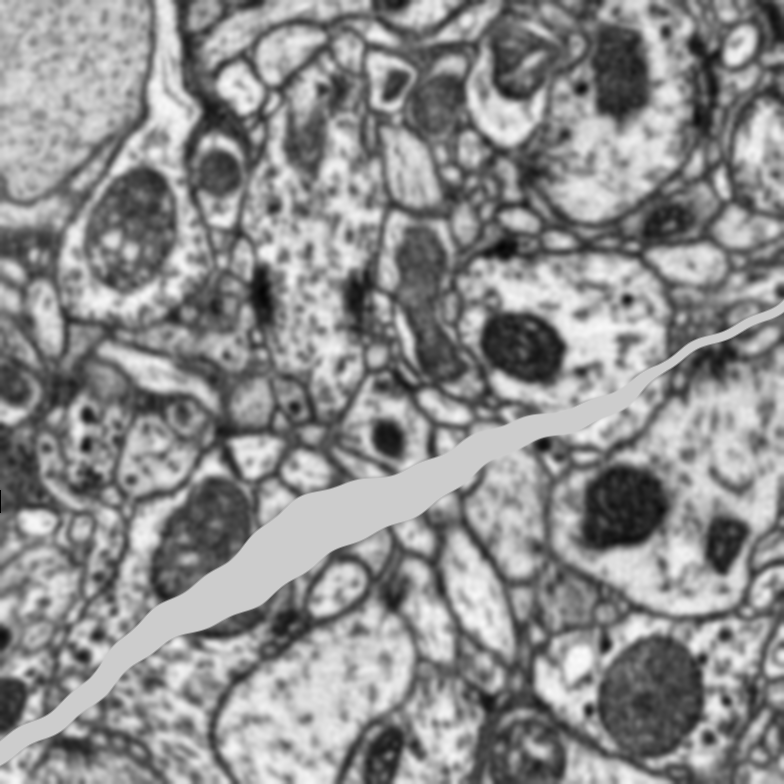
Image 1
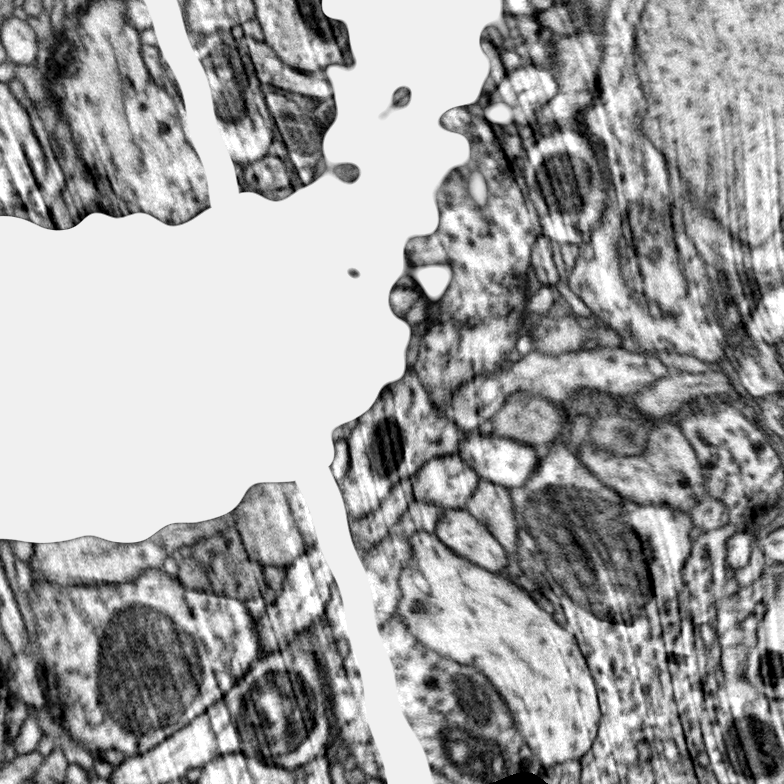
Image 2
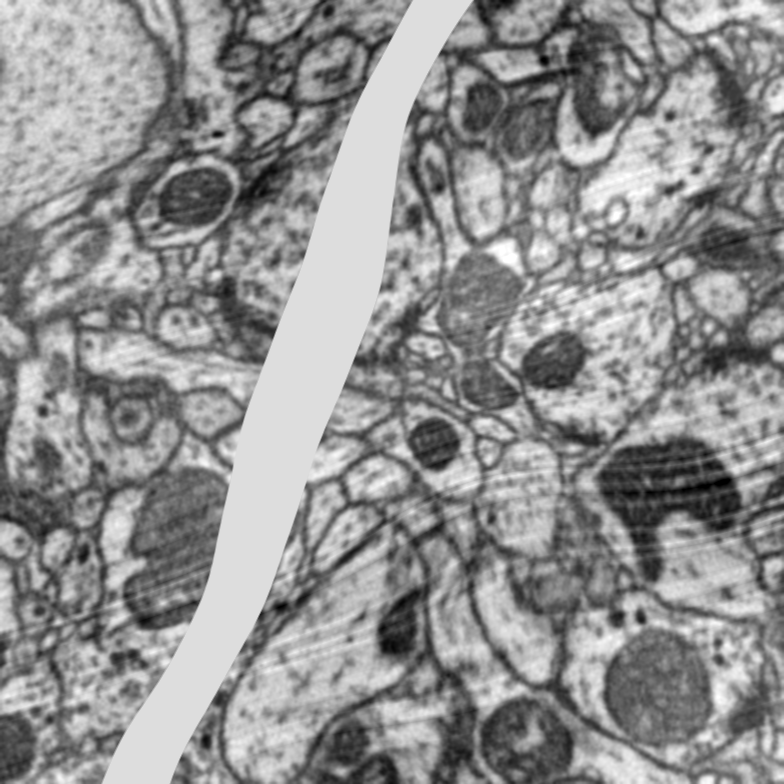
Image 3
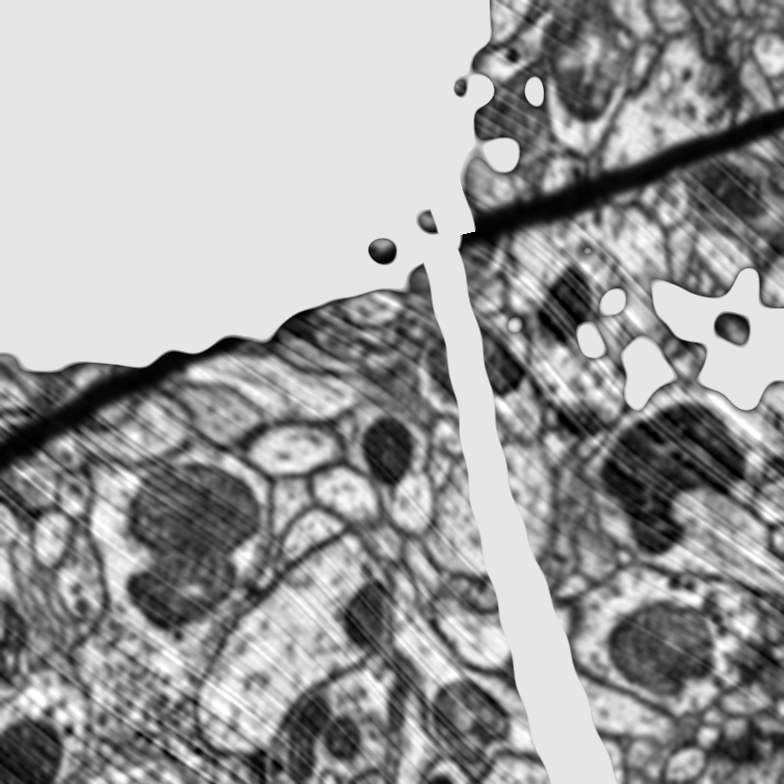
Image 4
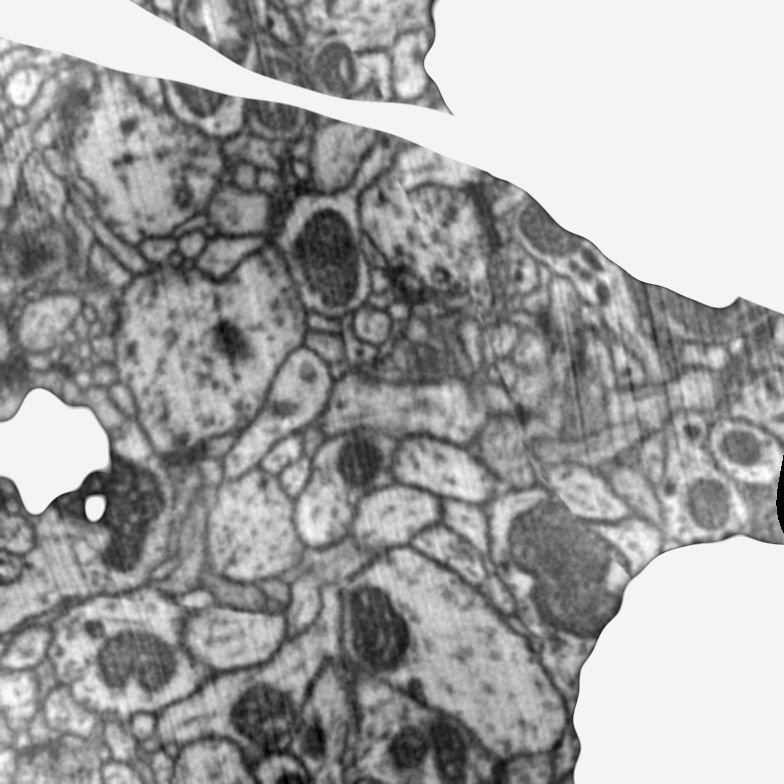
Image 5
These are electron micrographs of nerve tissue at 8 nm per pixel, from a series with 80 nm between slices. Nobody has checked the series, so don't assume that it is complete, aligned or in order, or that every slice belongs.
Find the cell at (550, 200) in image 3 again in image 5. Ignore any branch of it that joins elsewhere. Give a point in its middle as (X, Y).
(239, 148)

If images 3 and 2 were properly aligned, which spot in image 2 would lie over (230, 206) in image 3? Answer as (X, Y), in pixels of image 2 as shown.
(530, 188)

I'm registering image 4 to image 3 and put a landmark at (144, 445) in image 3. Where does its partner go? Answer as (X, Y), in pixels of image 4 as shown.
(137, 433)

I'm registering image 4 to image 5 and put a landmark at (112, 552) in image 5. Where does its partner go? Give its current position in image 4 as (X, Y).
(671, 524)

